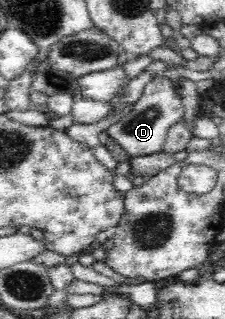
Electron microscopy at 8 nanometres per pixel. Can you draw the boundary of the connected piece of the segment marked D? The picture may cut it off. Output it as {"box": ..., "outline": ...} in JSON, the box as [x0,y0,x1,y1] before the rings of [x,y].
{"box":[106,75,184,158],"outline":[[[156,75],[151,82],[145,85],[142,95],[133,105],[130,113],[121,117],[114,125],[110,125],[106,129],[106,133],[131,158],[163,152],[168,131],[174,125],[183,123],[184,105],[182,101],[184,101],[184,97],[180,95],[180,91],[176,88],[175,83],[164,76]]]}

